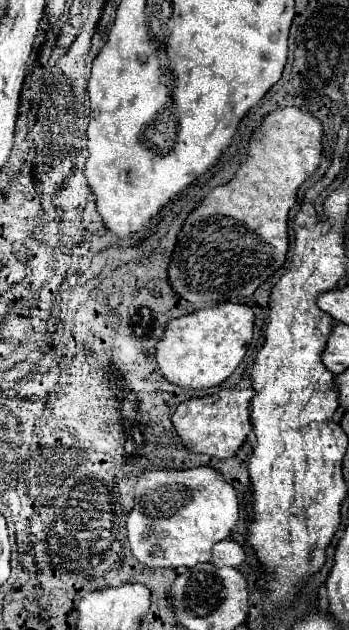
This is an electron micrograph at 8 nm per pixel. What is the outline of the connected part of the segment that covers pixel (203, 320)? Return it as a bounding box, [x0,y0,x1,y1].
[157,301,255,389]

